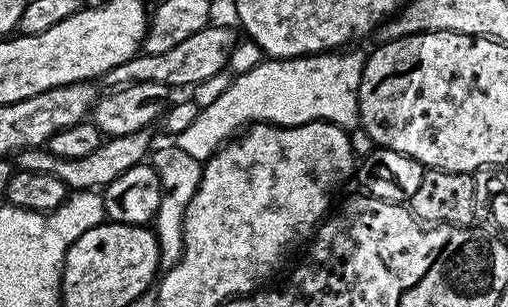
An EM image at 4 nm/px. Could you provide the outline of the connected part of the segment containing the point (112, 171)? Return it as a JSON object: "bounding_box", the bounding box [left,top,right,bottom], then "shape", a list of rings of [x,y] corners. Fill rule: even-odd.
{"bounding_box":[16,129,152,191],"shape":[[[141,129],[132,135],[106,137],[102,145],[92,151],[92,155],[79,157],[57,157],[45,147],[22,149],[16,155],[16,165],[24,171],[44,171],[48,175],[56,175],[56,179],[60,179],[60,183],[64,183],[70,191],[98,191],[112,183],[112,179],[120,179],[120,175],[124,175],[128,167],[136,167],[147,160],[152,149],[150,135],[150,129]]]}

